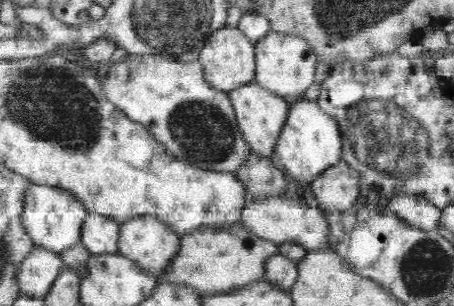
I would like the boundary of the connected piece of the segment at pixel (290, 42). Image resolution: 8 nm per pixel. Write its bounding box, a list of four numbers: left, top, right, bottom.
[254,33,317,96]

